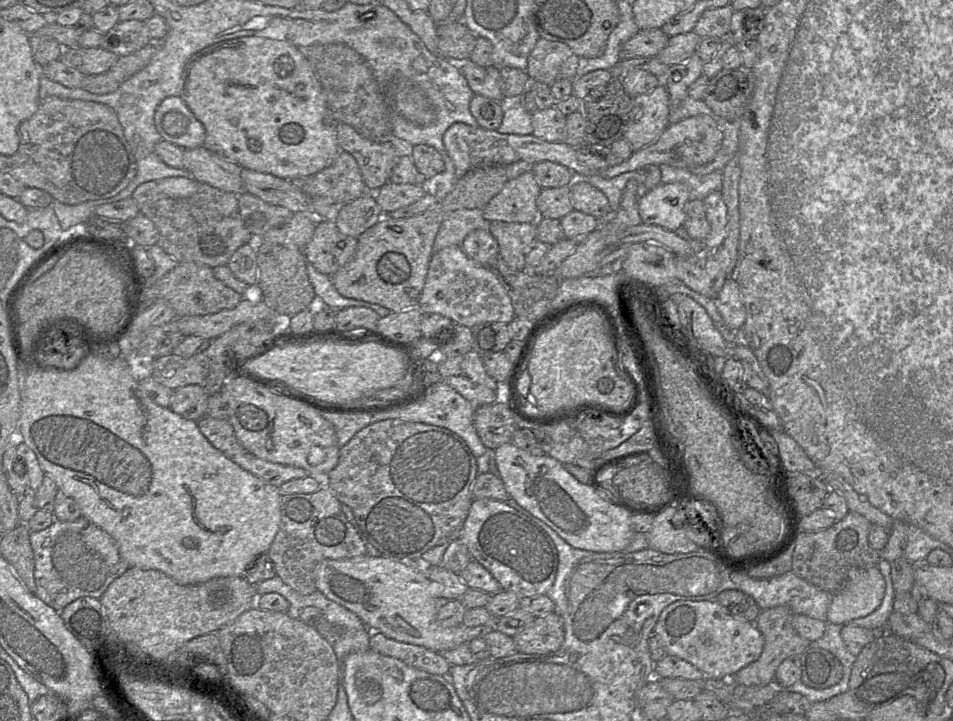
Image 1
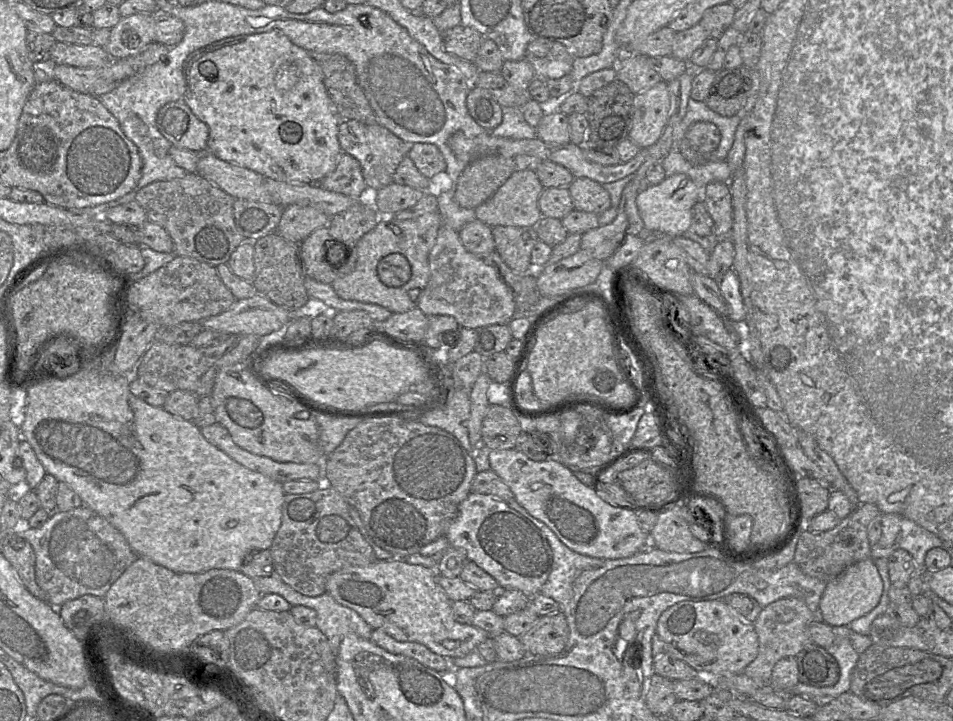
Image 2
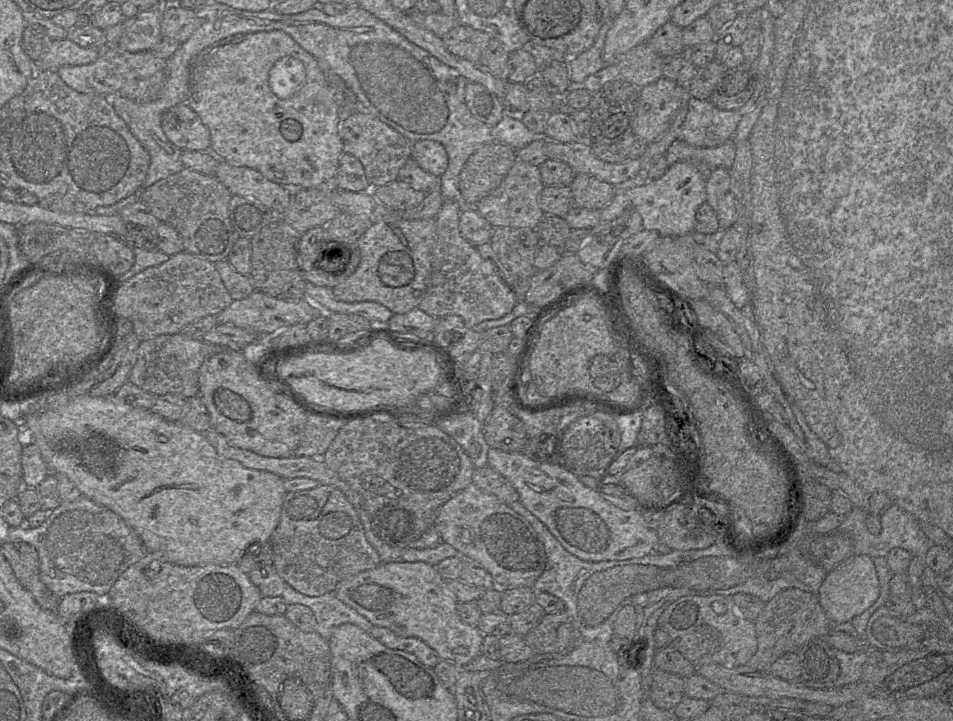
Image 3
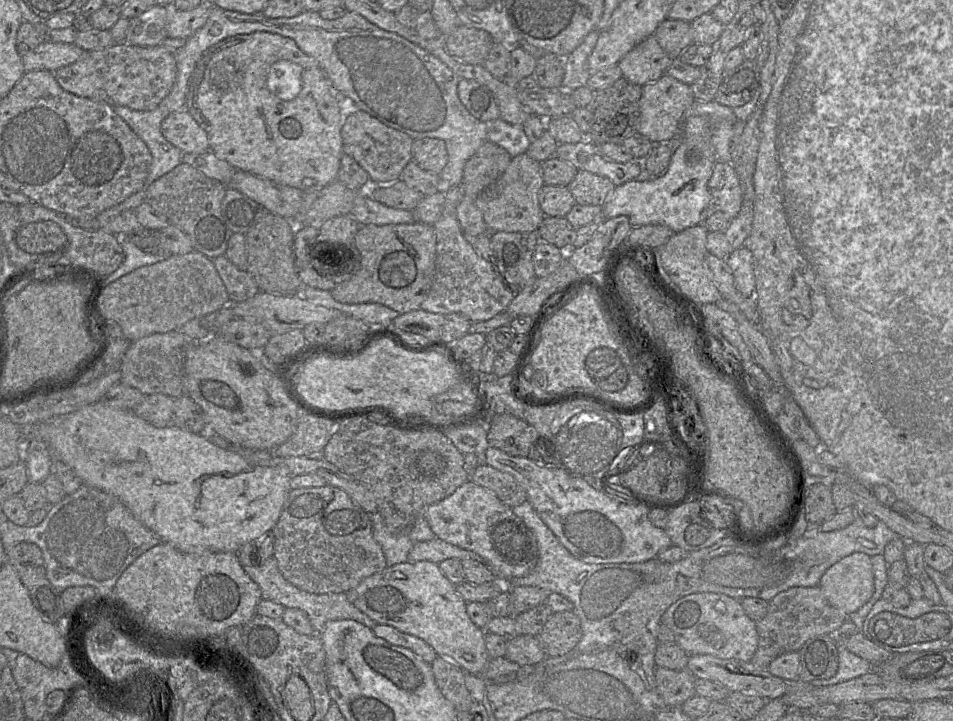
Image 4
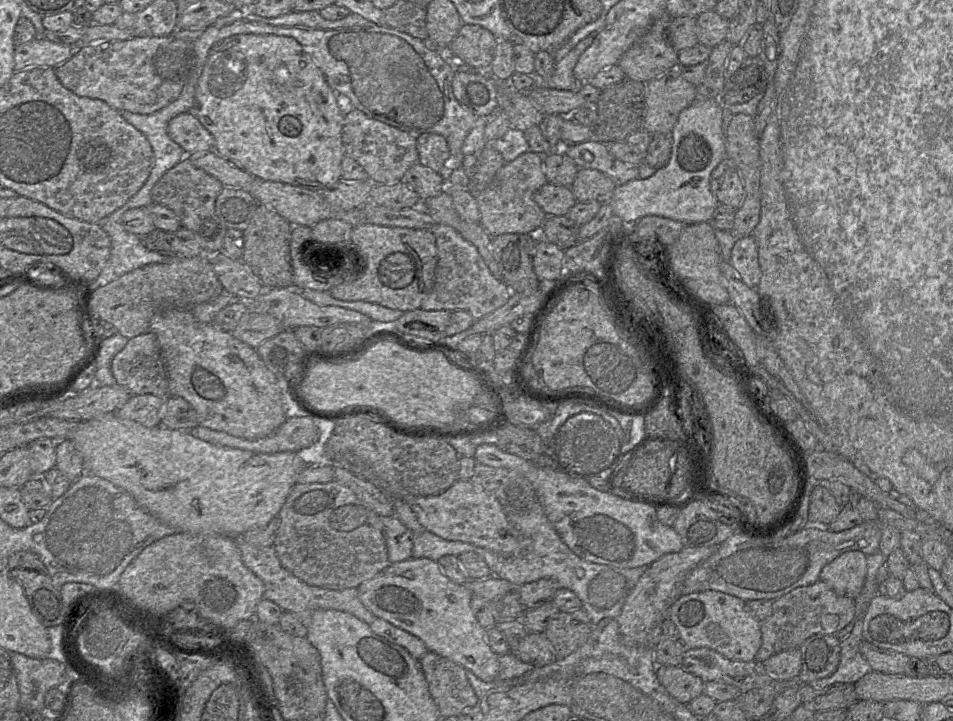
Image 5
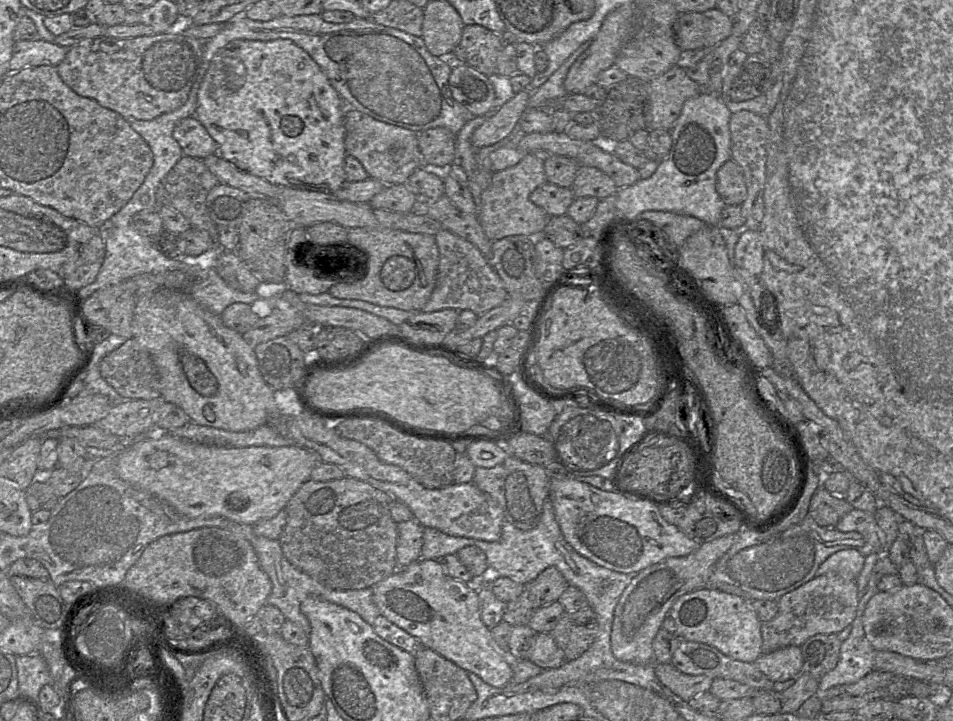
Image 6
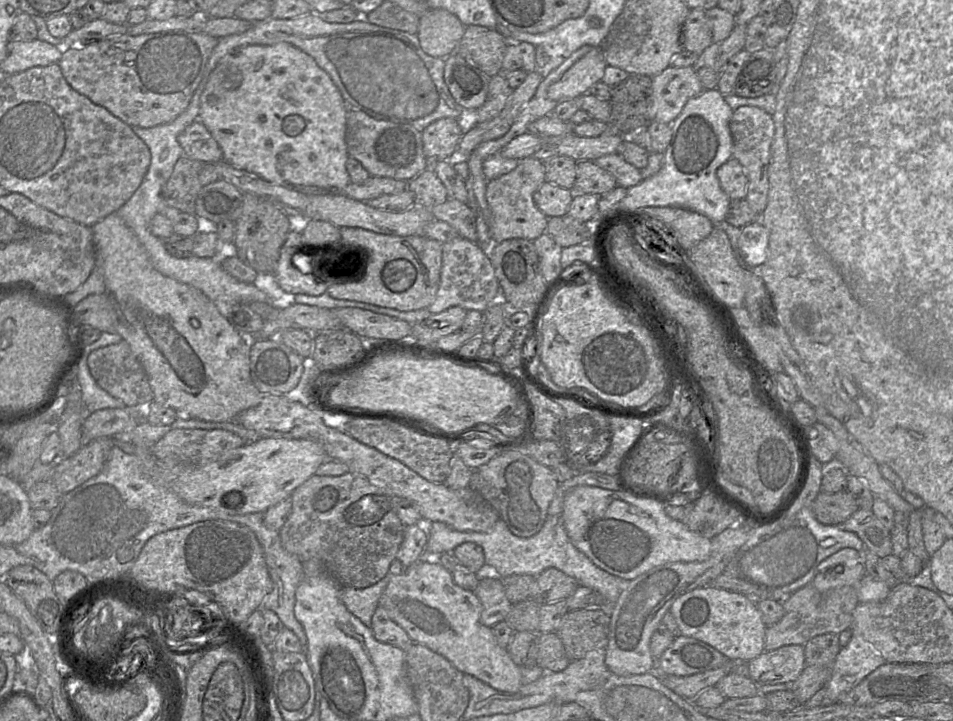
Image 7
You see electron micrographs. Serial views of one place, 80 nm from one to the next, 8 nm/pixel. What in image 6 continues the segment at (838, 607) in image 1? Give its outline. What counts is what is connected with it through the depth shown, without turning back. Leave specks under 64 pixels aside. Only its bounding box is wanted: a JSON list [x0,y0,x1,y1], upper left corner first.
[817,549,865,581]

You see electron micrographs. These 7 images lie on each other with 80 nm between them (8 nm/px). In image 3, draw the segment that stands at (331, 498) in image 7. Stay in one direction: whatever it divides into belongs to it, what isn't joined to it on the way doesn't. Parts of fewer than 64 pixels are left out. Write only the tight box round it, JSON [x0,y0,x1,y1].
[270,485,382,597]

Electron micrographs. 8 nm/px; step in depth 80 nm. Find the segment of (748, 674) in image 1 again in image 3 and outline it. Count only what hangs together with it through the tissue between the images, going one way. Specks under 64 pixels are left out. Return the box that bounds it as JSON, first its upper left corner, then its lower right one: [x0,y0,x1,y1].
[746,588,834,671]

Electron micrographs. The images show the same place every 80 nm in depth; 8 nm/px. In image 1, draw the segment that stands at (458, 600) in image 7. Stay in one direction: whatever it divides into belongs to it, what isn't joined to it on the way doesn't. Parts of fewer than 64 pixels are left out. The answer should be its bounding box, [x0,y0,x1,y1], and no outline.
[315,555,498,652]

